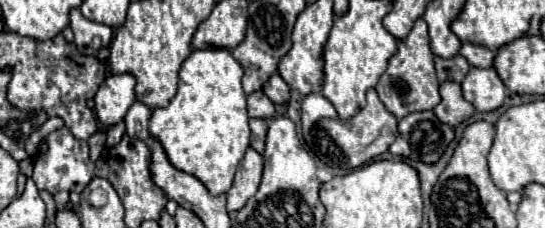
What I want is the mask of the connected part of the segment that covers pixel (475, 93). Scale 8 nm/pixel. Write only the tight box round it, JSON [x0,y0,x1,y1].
[461,67,507,113]

